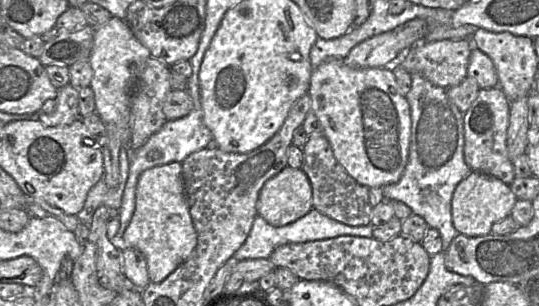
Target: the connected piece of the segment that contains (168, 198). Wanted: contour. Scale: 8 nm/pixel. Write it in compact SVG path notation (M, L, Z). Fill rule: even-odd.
M171 162L141 173L136 186L133 216L123 236L123 249L138 249L146 258L150 282L160 283L189 258L197 245L197 234L187 203L182 165Z

